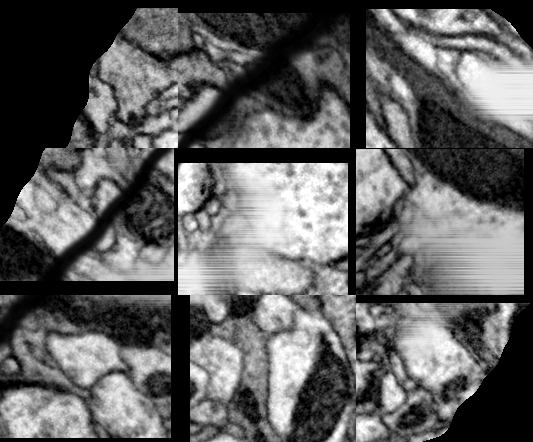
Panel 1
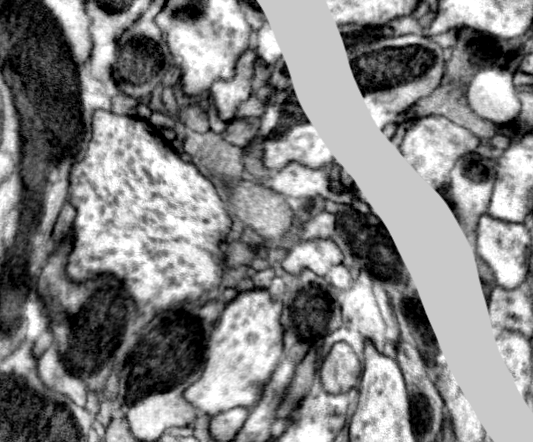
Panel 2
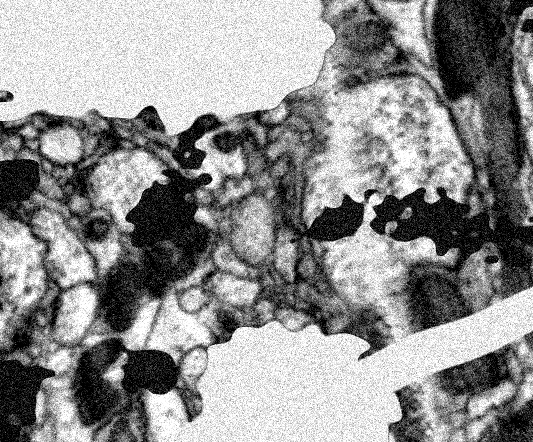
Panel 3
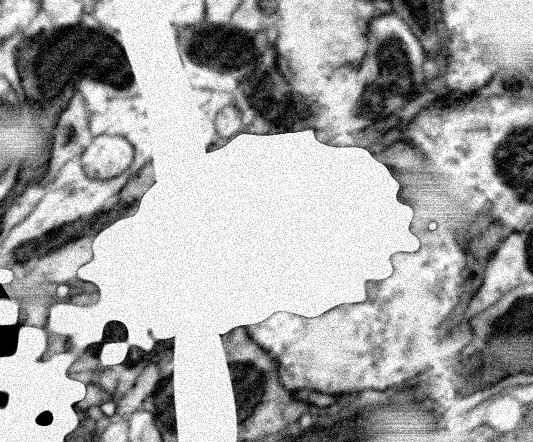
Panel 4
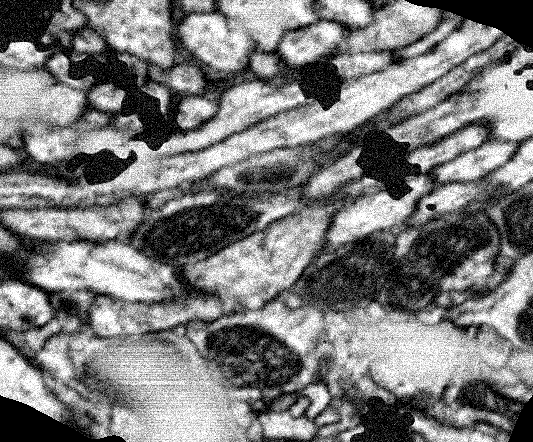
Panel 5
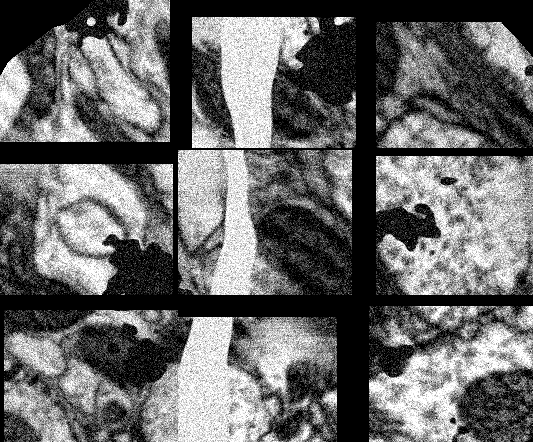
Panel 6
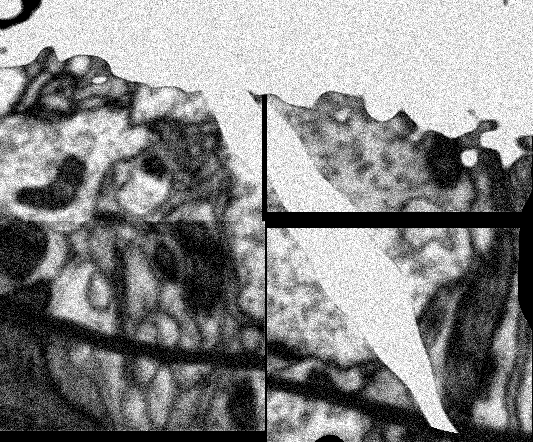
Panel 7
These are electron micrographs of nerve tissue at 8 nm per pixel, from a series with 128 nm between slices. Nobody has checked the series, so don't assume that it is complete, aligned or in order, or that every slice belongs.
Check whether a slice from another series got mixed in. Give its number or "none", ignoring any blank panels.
5

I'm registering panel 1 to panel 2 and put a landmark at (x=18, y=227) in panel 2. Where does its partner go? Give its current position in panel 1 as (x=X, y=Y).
(x=405, y=49)

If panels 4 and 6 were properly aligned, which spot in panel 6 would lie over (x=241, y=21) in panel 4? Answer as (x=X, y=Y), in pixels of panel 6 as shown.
(x=113, y=384)

